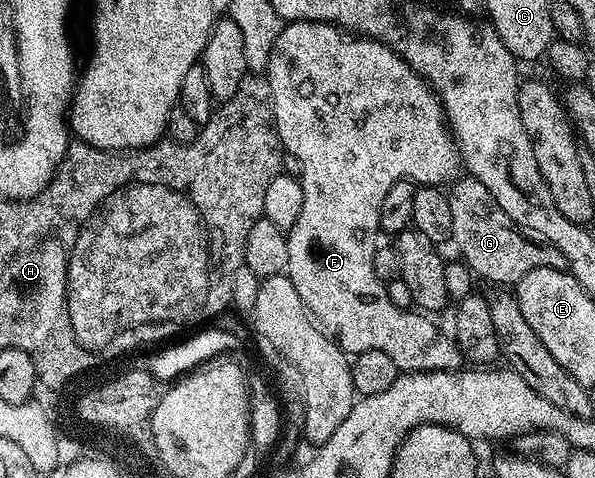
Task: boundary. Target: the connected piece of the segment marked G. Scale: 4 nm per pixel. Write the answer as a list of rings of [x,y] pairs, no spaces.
[[[467,176],[456,181],[451,188],[452,190],[449,190],[449,209],[453,215],[451,242],[463,253],[460,254],[462,261],[467,263],[476,279],[483,281],[484,278],[487,282],[499,282],[495,284],[507,288],[521,281],[529,272],[533,272],[533,268],[567,270],[565,256],[561,256],[557,247],[544,244],[520,230],[509,220],[509,216],[505,216],[501,204],[493,200],[489,188],[485,188],[481,180]]]

